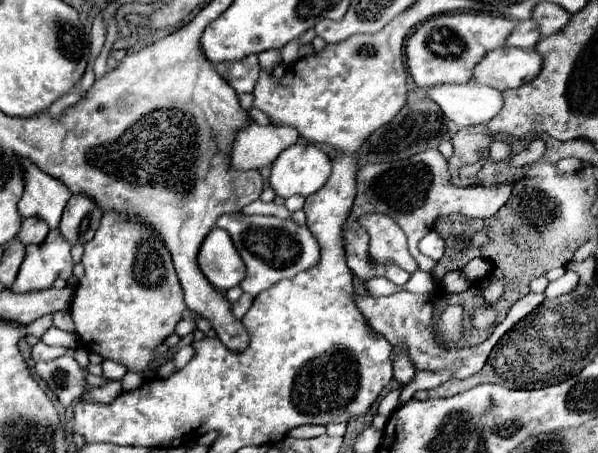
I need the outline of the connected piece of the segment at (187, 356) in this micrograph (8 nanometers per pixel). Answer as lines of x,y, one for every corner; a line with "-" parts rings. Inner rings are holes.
190,345
180,347
180,349
178,349
178,353
176,353
176,355
174,355
174,359
172,359
174,367
176,367
176,369
182,369
182,367
192,359
192,355
194,355
194,349
192,349

